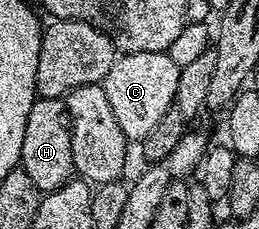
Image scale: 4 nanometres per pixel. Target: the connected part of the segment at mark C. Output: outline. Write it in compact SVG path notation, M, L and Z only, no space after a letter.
M130 52L114 60L103 86L110 110L114 110L114 118L118 118L118 124L129 141L143 141L144 136L158 126L162 114L175 105L180 70L168 52Z

